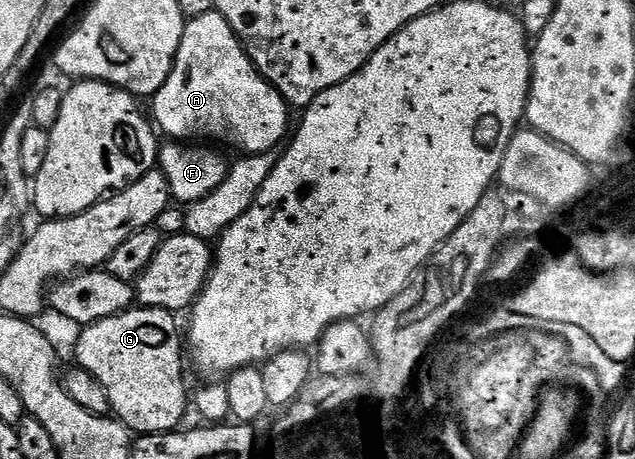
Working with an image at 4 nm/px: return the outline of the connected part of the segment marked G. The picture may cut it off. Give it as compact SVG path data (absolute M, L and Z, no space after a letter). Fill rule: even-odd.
M139 306L81 328L77 366L104 385L111 412L139 436L165 435L183 426L186 403L188 407L186 379L182 376L184 335L178 332L174 319L169 311Z

